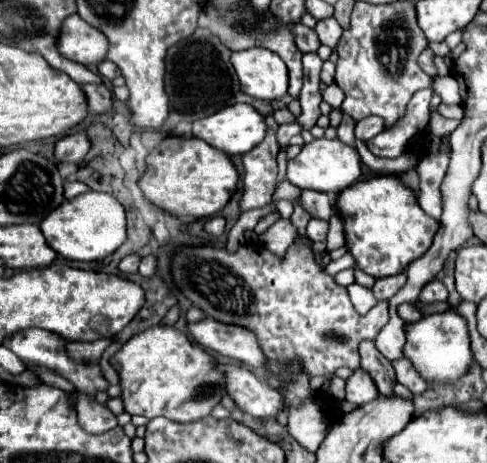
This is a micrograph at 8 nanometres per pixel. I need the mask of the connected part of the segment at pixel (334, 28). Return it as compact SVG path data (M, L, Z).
M327 18L327 20L319 20L317 26L315 26L315 32L321 40L321 44L329 46L329 48L335 48L341 34L343 34L343 28L337 24L335 18Z

